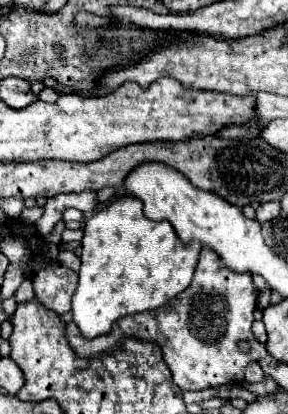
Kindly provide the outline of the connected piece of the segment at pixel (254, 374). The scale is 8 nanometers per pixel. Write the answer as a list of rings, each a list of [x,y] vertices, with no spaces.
[[[251,361],[251,365],[247,365],[247,369],[245,369],[245,381],[247,381],[247,383],[259,383],[259,381],[263,381],[263,379],[265,379],[263,369],[259,367],[257,361]]]

